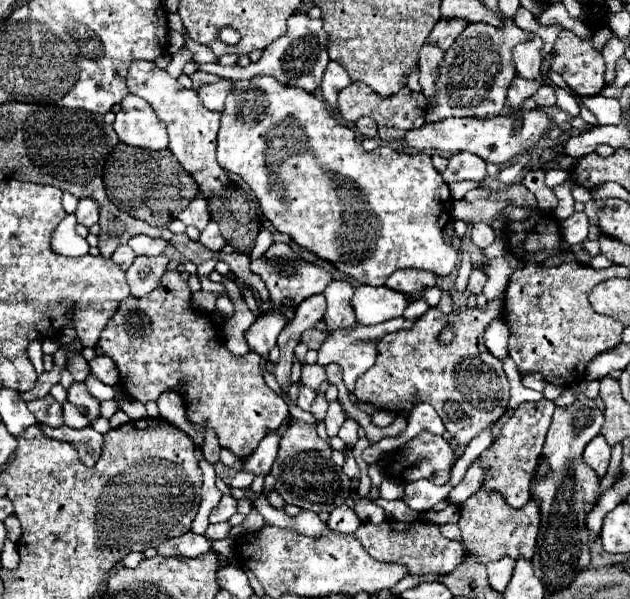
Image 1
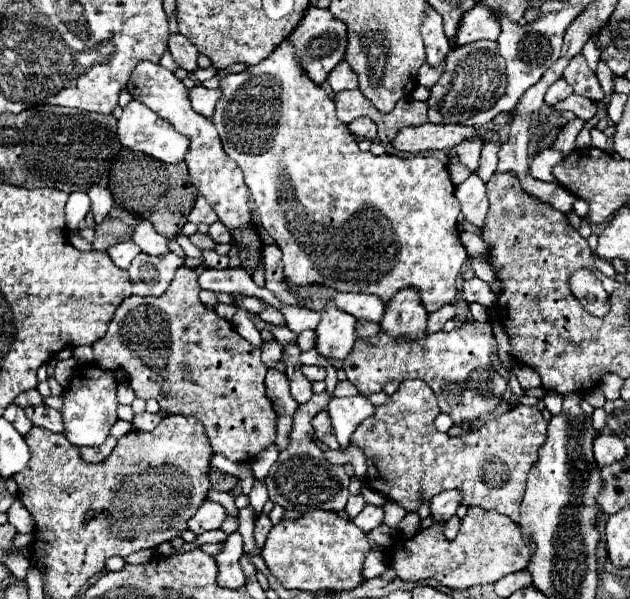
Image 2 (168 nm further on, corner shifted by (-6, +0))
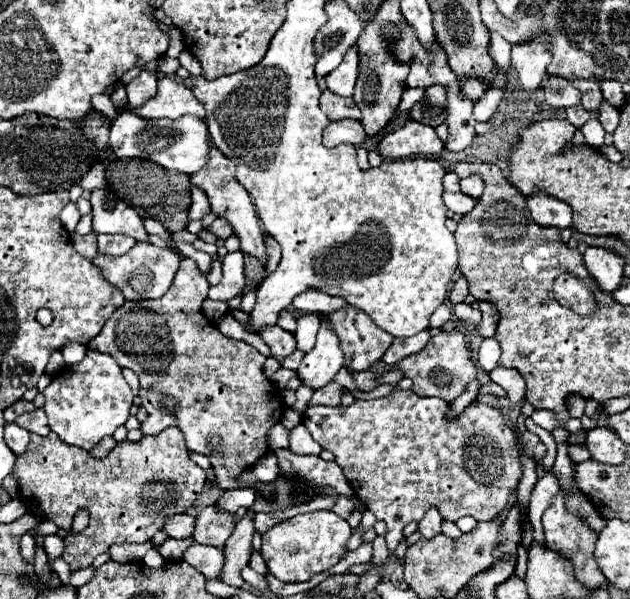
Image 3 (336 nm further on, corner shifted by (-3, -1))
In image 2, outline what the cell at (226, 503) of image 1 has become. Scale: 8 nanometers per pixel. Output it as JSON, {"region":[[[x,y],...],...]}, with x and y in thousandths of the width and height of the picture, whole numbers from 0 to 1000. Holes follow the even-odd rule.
{"region":[[[327,835],[317,845],[317,851],[311,855],[311,861],[305,861],[298,868],[298,881],[314,888],[314,891],[321,891],[327,885],[343,885],[356,871],[356,861],[362,861],[362,855],[359,855],[359,848],[352,841]]]}

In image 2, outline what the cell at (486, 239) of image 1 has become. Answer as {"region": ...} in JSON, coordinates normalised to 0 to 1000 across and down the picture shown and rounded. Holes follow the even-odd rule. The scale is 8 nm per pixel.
{"region":[[[746,290],[730,311],[724,311],[724,331],[730,334],[733,357],[743,371],[749,371],[756,381],[768,381],[771,354],[775,354],[775,331],[771,331],[771,311],[762,294]]]}

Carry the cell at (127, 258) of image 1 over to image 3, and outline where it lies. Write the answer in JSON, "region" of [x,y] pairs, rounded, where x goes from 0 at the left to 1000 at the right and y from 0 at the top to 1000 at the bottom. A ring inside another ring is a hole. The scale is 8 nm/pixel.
{"region":[[[154,392],[157,399],[157,422],[167,426],[198,426],[211,409],[211,396],[198,392]]]}

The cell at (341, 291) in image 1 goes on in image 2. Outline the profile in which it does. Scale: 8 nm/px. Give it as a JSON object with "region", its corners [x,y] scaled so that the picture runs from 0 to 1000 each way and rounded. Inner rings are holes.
{"region":[[[527,501],[517,504],[508,524],[511,524],[511,534],[502,548],[502,558],[505,558],[502,584],[511,594],[546,601],[565,571],[565,538],[568,534],[559,524],[537,518],[533,508],[527,508]]]}

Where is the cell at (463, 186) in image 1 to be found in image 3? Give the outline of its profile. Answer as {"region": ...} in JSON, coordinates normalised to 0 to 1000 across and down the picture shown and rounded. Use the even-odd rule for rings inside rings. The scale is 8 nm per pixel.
{"region":[[[849,326],[846,339],[837,339],[843,362],[859,379],[881,379],[881,382],[900,382],[906,379],[906,346],[900,339],[890,339],[884,332]]]}

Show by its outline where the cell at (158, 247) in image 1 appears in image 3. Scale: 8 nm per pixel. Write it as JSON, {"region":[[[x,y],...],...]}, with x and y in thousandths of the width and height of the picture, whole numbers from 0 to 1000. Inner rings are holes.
{"region":[[[173,312],[151,316],[141,336],[151,389],[195,389],[208,392],[217,402],[233,402],[227,366],[214,356],[211,346],[205,346],[183,322],[176,322]]]}

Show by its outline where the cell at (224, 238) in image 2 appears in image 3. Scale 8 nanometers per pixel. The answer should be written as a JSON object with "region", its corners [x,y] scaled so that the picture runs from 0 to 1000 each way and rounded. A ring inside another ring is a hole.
{"region":[[[344,362],[344,366],[341,366],[329,382],[332,382],[335,389],[341,389],[348,399],[360,399],[360,396],[370,389],[363,369],[357,369],[354,362]]]}

